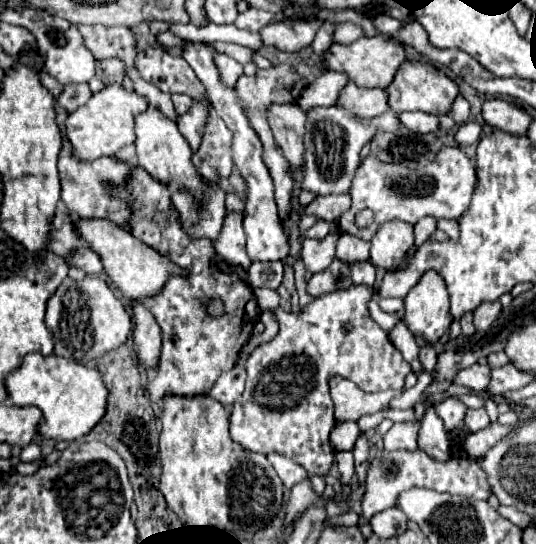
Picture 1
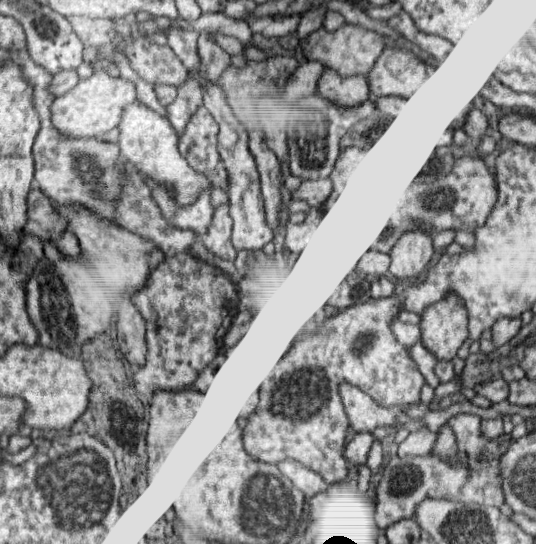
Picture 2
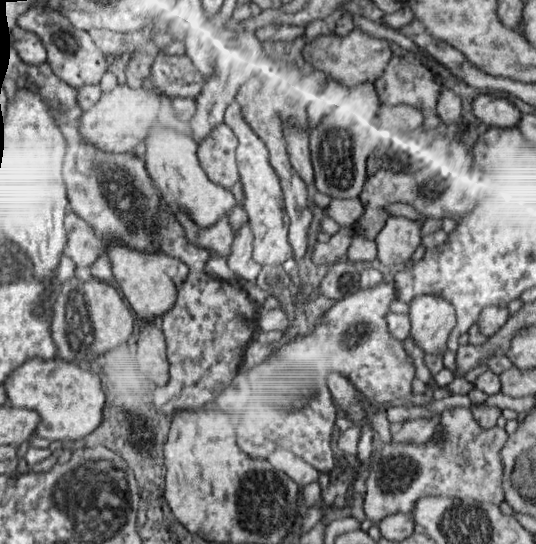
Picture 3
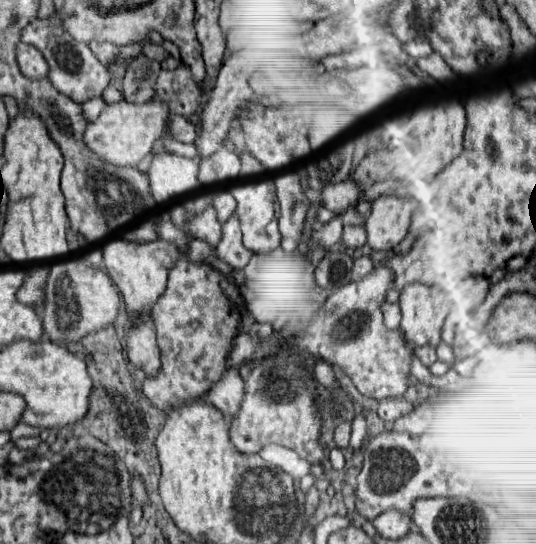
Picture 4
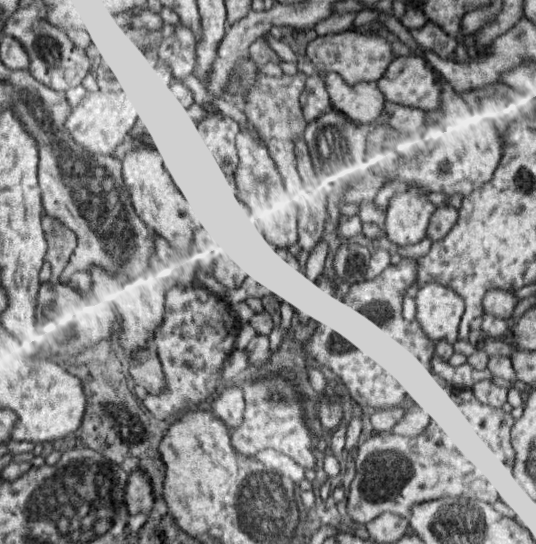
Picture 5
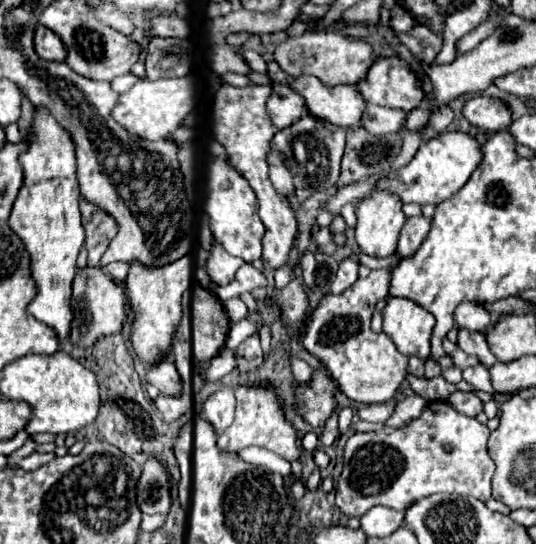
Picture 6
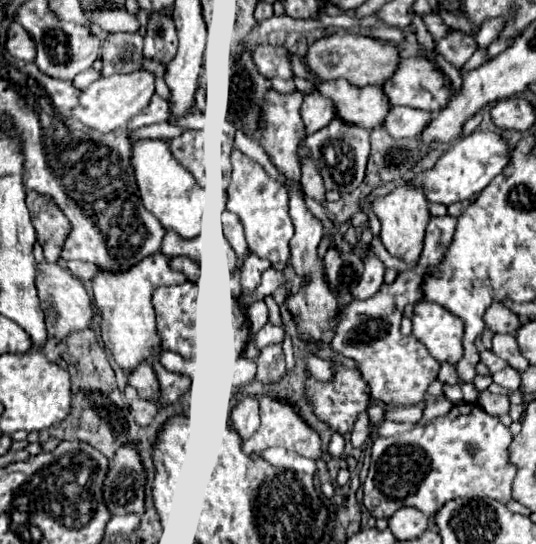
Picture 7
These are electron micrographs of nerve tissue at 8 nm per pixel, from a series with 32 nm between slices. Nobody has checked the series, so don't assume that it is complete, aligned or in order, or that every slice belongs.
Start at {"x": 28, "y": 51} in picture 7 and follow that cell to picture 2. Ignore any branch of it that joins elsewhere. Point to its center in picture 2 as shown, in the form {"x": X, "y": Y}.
{"x": 10, "y": 34}

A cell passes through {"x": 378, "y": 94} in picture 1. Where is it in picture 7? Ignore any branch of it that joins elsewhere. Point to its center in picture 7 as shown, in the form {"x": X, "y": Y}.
{"x": 366, "y": 107}

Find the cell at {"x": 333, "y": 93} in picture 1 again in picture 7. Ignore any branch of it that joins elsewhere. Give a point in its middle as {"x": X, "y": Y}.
{"x": 317, "y": 111}

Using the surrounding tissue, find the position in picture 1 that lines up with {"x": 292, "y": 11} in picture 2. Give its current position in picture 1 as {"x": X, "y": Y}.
{"x": 307, "y": 22}

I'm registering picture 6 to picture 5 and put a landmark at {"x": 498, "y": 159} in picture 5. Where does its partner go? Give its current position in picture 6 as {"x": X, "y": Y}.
{"x": 470, "y": 171}

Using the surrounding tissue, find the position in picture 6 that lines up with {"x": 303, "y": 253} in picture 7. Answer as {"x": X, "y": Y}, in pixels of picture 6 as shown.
{"x": 276, "y": 251}

